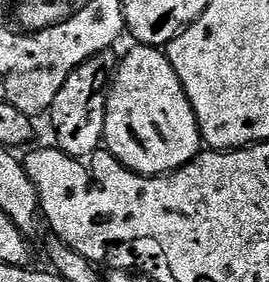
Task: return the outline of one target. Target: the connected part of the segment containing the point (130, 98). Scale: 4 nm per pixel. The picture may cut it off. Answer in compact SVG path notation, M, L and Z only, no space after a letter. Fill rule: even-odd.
M134 44L132 48L126 57L118 60L113 84L109 86L104 148L118 163L143 177L174 173L202 152L195 111L168 56L151 45Z

